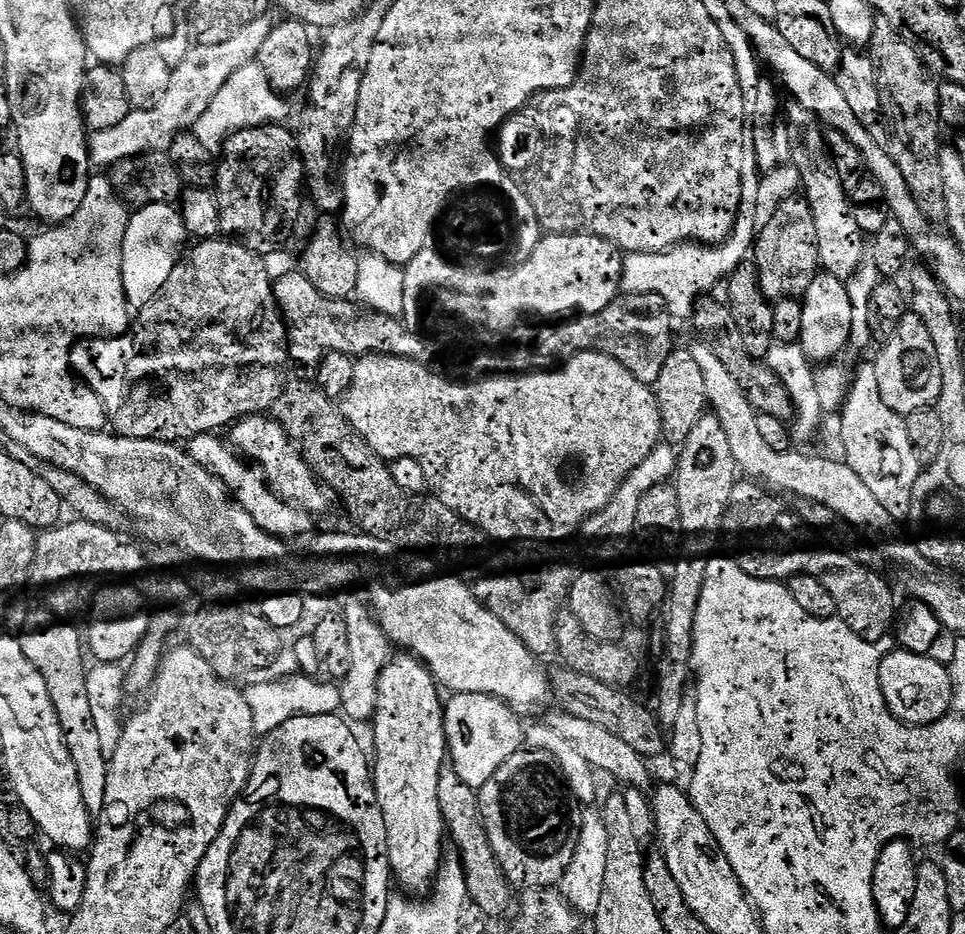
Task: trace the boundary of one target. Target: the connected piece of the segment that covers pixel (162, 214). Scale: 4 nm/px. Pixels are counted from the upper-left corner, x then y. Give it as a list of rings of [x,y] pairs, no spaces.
[[[154,203],[147,209],[148,219],[131,219],[123,250],[123,277],[128,299],[143,306],[163,290],[180,261],[188,231],[181,213],[169,203]]]

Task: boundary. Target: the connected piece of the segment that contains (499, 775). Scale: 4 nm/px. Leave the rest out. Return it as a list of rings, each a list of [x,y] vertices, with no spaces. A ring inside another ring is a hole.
[[[521,750],[515,752],[506,762],[502,762],[502,766],[498,766],[498,770],[493,776],[488,779],[485,784],[478,790],[479,795],[479,807],[482,813],[482,825],[488,833],[488,840],[492,844],[494,849],[494,855],[497,865],[501,869],[503,867],[508,871],[508,880],[512,884],[517,884],[520,890],[525,889],[538,889],[538,888],[550,888],[555,889],[557,885],[563,881],[566,870],[570,866],[570,862],[574,858],[576,849],[580,844],[580,825],[582,823],[581,813],[576,813],[578,809],[577,801],[574,799],[572,793],[569,791],[567,781],[564,779],[563,773],[560,771],[560,764],[556,761],[548,752],[542,751],[528,751]]]

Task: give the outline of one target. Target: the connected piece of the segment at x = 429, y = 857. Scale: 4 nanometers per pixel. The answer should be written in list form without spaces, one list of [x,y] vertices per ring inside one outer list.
[[[396,655],[383,667],[377,686],[377,702],[375,704],[374,718],[376,718],[376,756],[374,752],[374,776],[378,781],[378,792],[384,801],[382,811],[386,822],[388,823],[388,842],[390,849],[388,858],[392,865],[393,873],[401,880],[406,887],[412,892],[424,892],[436,884],[438,877],[441,875],[440,863],[444,860],[444,838],[446,842],[446,821],[444,819],[443,806],[440,805],[439,796],[439,776],[443,768],[443,760],[449,755],[448,751],[448,735],[444,732],[444,710],[446,707],[445,701],[440,701],[440,692],[436,689],[438,685],[437,677],[432,669],[423,659],[415,660],[412,656]]]

